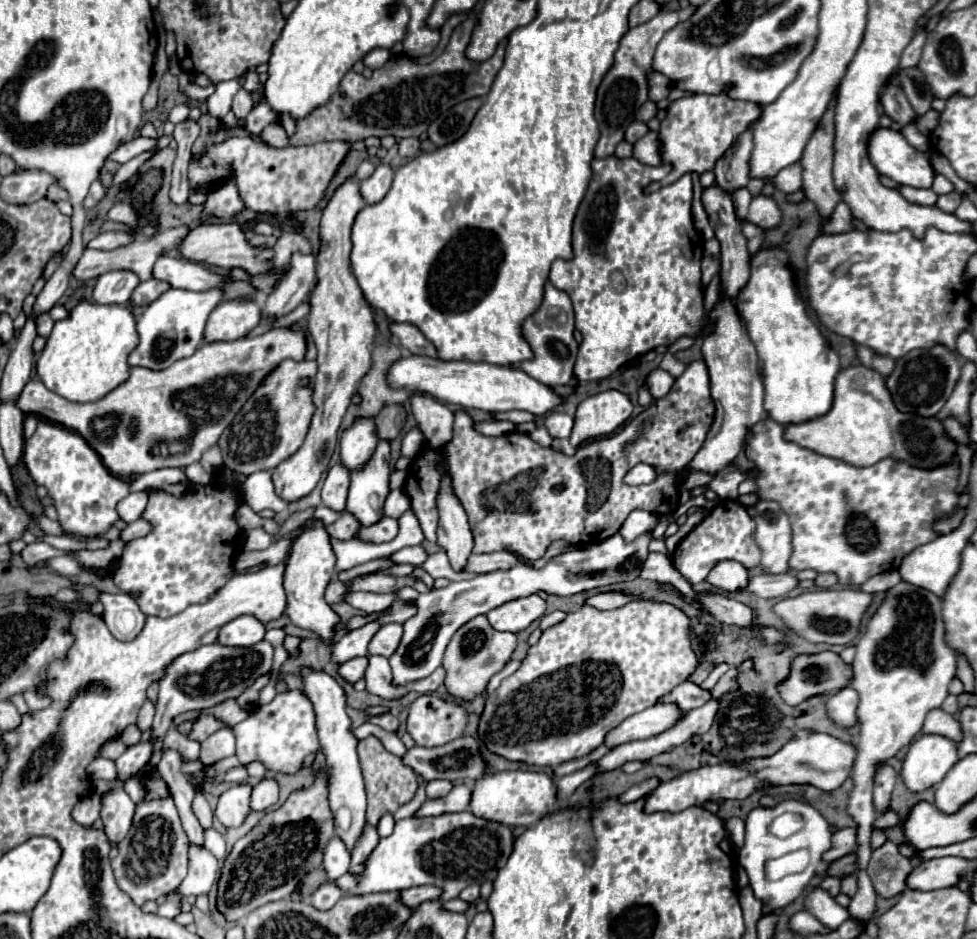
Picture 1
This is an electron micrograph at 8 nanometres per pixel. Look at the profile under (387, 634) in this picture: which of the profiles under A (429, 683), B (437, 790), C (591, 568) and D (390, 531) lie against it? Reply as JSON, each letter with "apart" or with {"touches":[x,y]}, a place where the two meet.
{"A":"apart","B":"apart","C":{"touches":[399,641]},"D":"apart"}

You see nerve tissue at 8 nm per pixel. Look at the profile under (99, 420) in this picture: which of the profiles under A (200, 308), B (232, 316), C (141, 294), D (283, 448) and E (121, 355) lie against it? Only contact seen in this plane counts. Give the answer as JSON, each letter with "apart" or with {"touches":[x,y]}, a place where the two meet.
{"A":{"touches":[170,364]},"B":{"touches":[227,340]},"C":"apart","D":{"touches":[256,390]},"E":{"touches":[77,401]}}

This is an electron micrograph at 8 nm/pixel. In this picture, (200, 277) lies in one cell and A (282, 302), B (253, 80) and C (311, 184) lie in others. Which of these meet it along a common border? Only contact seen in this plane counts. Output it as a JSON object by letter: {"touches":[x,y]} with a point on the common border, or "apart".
{"A":"apart","B":"apart","C":"apart"}

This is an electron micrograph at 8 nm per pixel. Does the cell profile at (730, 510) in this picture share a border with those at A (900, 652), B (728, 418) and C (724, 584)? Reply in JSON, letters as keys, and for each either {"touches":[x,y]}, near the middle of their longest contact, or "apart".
{"A":"apart","B":"apart","C":{"touches":[731,560]}}

